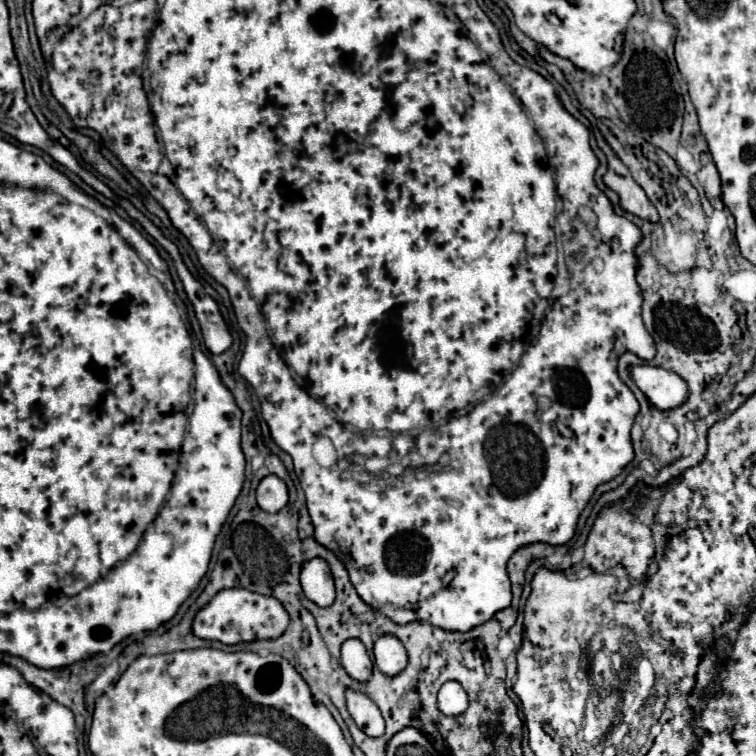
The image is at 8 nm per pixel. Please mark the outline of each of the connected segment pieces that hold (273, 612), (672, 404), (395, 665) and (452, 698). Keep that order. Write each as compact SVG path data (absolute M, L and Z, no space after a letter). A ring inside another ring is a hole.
M226 588L220 590L204 608L196 612L192 620L192 632L198 638L218 640L222 644L236 644L236 642L252 642L258 638L264 640L276 638L286 630L288 622L290 616L276 598L248 592L246 588Z
M628 366L628 372L636 386L646 394L652 406L658 410L670 410L680 406L688 398L688 388L686 382L660 366Z
M392 634L378 636L378 640L374 642L374 656L376 656L376 666L386 676L396 676L396 672L402 672L408 664L404 644Z
M448 680L442 684L442 688L438 692L438 708L448 716L462 714L468 708L468 698L466 698L466 692L460 682Z

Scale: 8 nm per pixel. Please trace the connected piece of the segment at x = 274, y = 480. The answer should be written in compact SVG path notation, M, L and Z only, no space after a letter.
M268 474L266 478L260 480L260 484L256 488L256 502L264 512L282 510L286 506L286 502L288 502L286 484L278 476Z

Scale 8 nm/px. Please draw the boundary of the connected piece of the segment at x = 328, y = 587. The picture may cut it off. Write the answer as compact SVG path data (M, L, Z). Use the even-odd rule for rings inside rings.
M312 558L302 564L300 584L306 598L318 606L328 606L334 602L334 580L324 558Z

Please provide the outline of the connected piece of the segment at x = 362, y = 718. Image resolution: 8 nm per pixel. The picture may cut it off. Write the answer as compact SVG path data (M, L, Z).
M348 688L346 690L346 704L348 704L350 716L354 718L354 722L358 724L360 730L364 730L368 736L382 736L384 734L384 718L380 714L378 706L364 692Z

